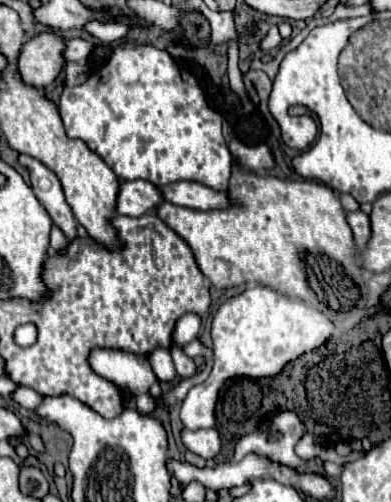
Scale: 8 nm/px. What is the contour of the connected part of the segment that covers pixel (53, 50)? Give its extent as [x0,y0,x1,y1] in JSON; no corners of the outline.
[19,33,65,87]

